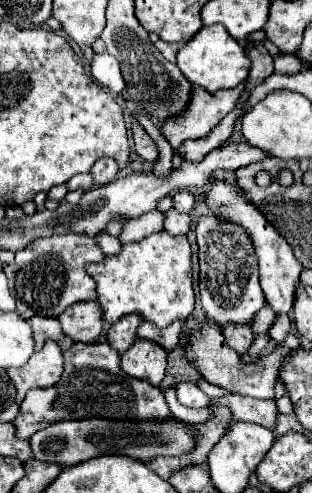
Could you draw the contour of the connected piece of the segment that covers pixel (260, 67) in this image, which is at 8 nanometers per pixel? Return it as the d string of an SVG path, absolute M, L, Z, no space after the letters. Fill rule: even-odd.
M256 43L254 47L248 49L248 57L252 59L252 71L250 71L250 79L254 81L264 81L266 77L270 77L274 73L274 61L272 55L268 53L268 49L260 43Z

